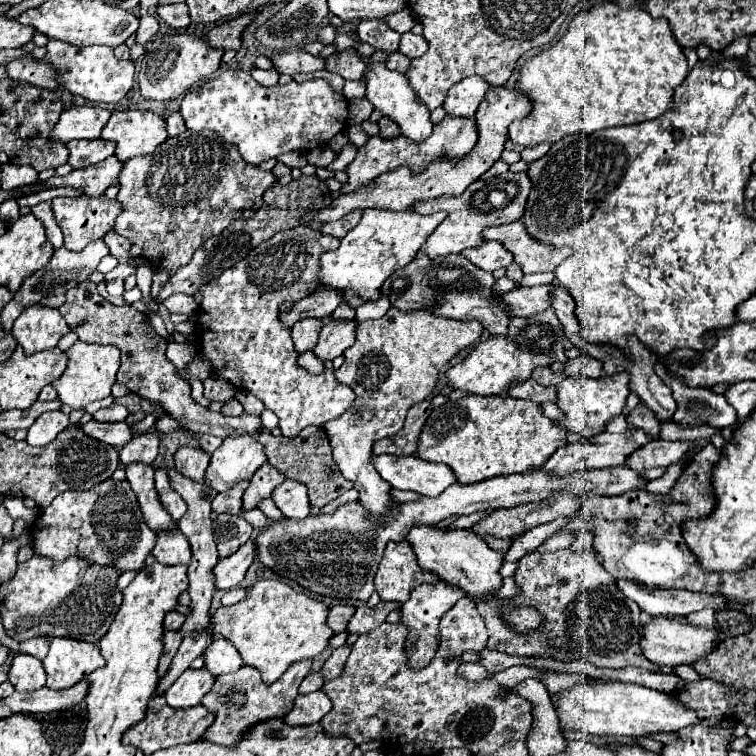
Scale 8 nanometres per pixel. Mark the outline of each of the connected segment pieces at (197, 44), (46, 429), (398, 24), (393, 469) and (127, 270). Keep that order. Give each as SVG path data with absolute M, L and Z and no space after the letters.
M165 35L157 37L147 45L147 51L141 59L141 95L145 99L171 101L185 95L193 83L213 75L221 65L223 49L209 47L203 39L195 35Z
M47 411L47 413L41 413L35 423L29 427L27 431L27 443L29 445L47 445L51 443L57 433L61 433L65 427L69 425L69 417L63 413L63 411Z
M405 7L405 9L397 11L397 13L385 15L383 21L385 21L391 29L395 29L397 33L407 33L407 31L411 31L413 25L417 23L417 17L415 17L415 13L411 13L409 7Z
M377 455L373 457L373 465L379 471L379 475L387 483L391 483L391 487L417 491L427 497L437 497L449 485L457 483L453 471L445 463L423 461L415 455Z
M119 264L111 272L105 274L105 278L107 281L115 278L125 279L129 275L134 274L134 272L136 272L136 268L131 267L127 264Z

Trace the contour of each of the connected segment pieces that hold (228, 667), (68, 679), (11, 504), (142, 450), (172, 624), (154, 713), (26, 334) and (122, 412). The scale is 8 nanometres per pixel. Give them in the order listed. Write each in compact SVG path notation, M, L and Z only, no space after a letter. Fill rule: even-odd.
M219 637L207 647L205 667L211 671L213 677L219 677L223 673L239 671L239 667L243 667L243 659L227 639Z
M51 639L43 667L47 673L47 687L67 689L91 671L103 667L105 659L101 657L97 643L83 643L77 639Z
M6 497L4 505L10 517L14 520L23 519L28 523L33 523L37 516L37 511L27 508L23 504L23 499L19 497Z
M135 435L127 445L119 449L121 463L147 463L153 465L157 459L159 439L155 435Z
M169 611L167 615L165 615L165 621L163 621L163 625L165 625L165 629L171 629L171 631L177 631L179 627L181 627L181 623L185 621L185 617L181 615L181 613L177 613L177 611Z
M163 695L153 697L149 701L147 707L147 715L143 721L139 721L137 725L133 725L131 729L125 731L123 735L123 743L125 745L135 745L137 749L141 749L145 755L151 755L159 749L165 747L173 747L173 745L183 745L183 743L195 743L203 737L205 729L213 723L213 715L203 707L203 705L195 705L189 709L173 709L165 703Z
M31 305L23 309L23 313L15 319L13 335L19 345L23 345L25 353L37 353L45 349L57 347L59 339L67 335L71 329L67 327L67 321L59 315L59 309L43 307L43 305Z
M113 403L113 405L109 405L105 409L99 409L97 413L93 413L93 417L97 421L125 421L127 415L129 415L129 411L123 405L119 405L119 403Z

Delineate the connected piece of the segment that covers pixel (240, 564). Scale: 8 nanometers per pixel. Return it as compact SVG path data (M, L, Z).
M249 539L243 547L239 547L239 551L235 551L235 555L229 555L227 559L221 559L215 567L215 587L217 589L233 589L237 587L249 565L255 559L255 541Z

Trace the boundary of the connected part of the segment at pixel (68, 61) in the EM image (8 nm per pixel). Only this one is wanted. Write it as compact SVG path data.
M51 39L47 45L47 53L41 63L51 65L57 71L57 83L61 89L71 91L73 95L81 95L89 101L99 101L99 103L117 103L121 101L131 85L133 85L133 75L135 75L135 65L133 61L121 61L113 55L111 47L75 47L71 43L63 43L57 39Z

